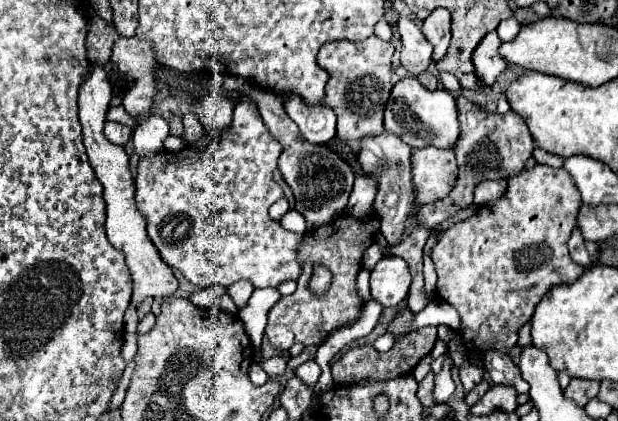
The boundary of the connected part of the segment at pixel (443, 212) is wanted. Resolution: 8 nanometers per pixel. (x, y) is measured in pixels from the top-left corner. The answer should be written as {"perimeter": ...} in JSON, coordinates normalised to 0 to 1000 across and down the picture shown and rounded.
{"perimeter":[[[744,230],[741,235],[741,287],[744,287],[744,325],[738,335],[735,363],[741,378],[741,420],[735,449],[725,458],[722,473],[709,477],[706,487],[680,487],[673,506],[673,525],[693,539],[696,549],[706,544],[715,525],[731,515],[741,496],[764,487],[767,449],[786,425],[825,425],[828,416],[841,416],[848,406],[851,382],[861,368],[864,335],[851,302],[851,292],[832,264],[816,273],[806,268],[783,268],[764,240]]]}

